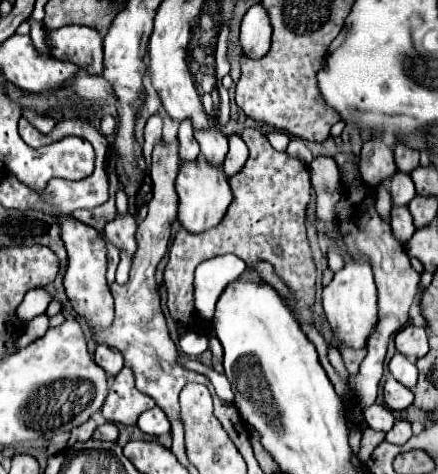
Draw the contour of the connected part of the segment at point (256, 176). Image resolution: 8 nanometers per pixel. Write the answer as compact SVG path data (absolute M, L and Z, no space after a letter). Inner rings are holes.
M244 129L240 135L246 143L250 157L242 171L230 179L232 189L232 203L224 215L224 219L204 233L188 233L184 229L172 241L170 247L170 261L164 269L164 285L168 287L168 311L176 323L178 337L190 331L204 331L210 335L210 323L202 321L202 317L194 311L194 297L192 297L192 277L194 269L204 263L206 259L234 253L246 261L246 271L240 279L264 283L264 279L254 271L254 263L270 261L274 265L274 273L286 281L290 287L290 299L282 299L284 305L298 321L314 321L312 307L316 295L316 265L312 259L310 243L306 239L306 207L312 201L312 187L310 187L310 171L298 159L288 157L286 153L276 151L264 133L258 129ZM272 247L280 247L282 255L276 255Z

